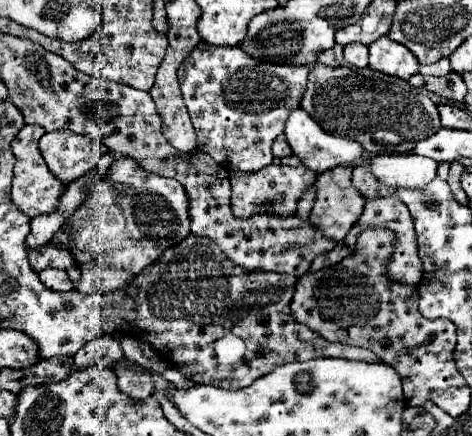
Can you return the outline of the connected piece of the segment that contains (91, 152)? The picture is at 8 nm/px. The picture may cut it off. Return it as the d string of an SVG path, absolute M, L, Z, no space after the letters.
M56 130L40 138L40 152L50 172L68 184L90 172L108 148L102 142L72 134L70 130Z

